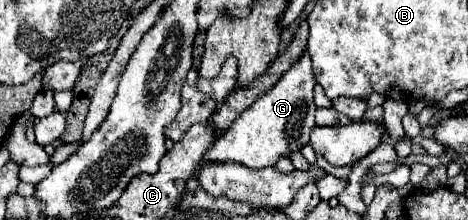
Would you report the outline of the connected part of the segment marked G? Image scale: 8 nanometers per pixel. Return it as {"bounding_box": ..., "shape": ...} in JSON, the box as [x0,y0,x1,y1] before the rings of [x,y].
{"bounding_box":[204,51,318,169],"shape":[[[308,51],[300,55],[300,61],[280,77],[280,81],[260,97],[260,101],[254,101],[240,117],[226,129],[224,135],[220,135],[214,143],[214,147],[206,153],[204,163],[208,161],[236,161],[252,169],[260,167],[272,167],[278,157],[288,157],[288,153],[298,151],[304,143],[308,143],[310,129],[314,123],[314,111],[318,109],[312,99],[312,89],[316,81],[312,75],[312,65]]]}

